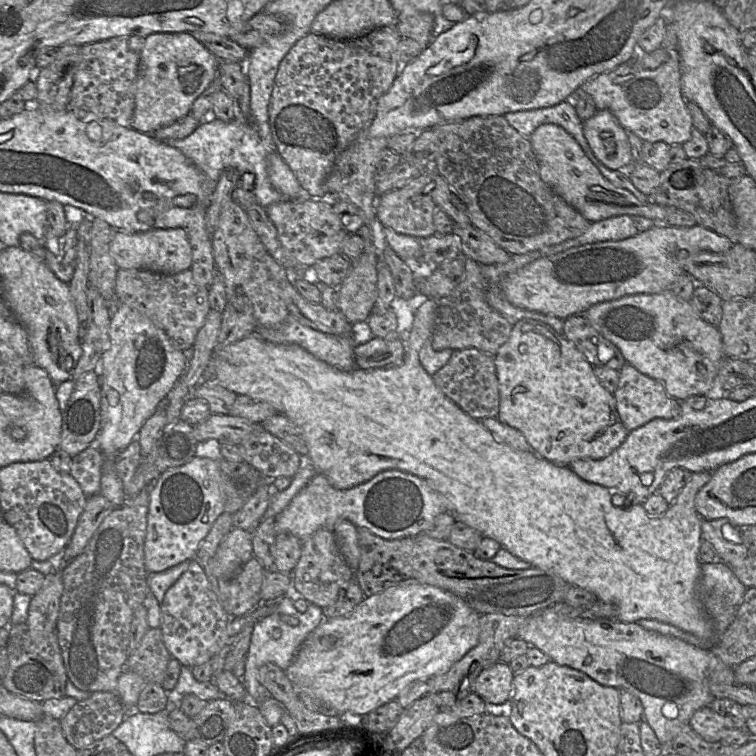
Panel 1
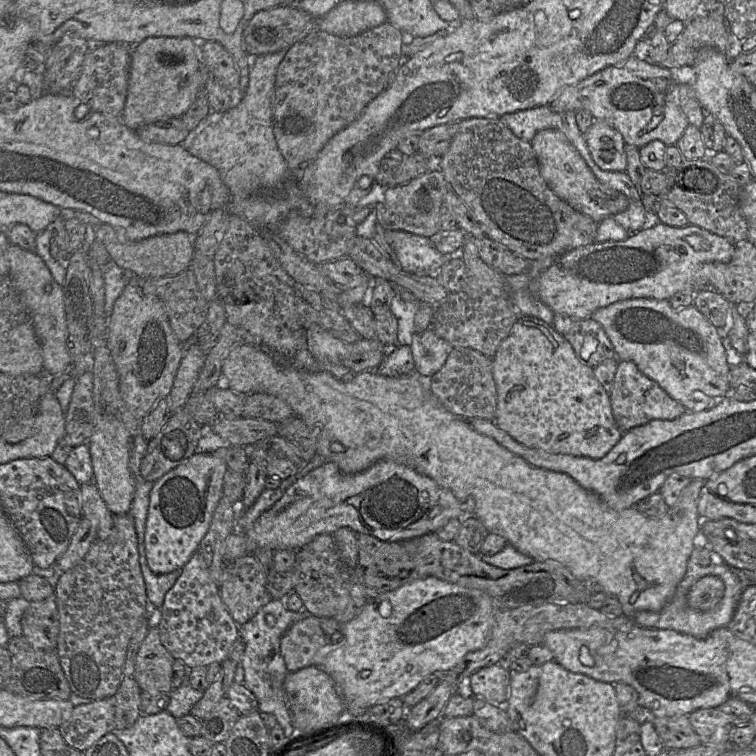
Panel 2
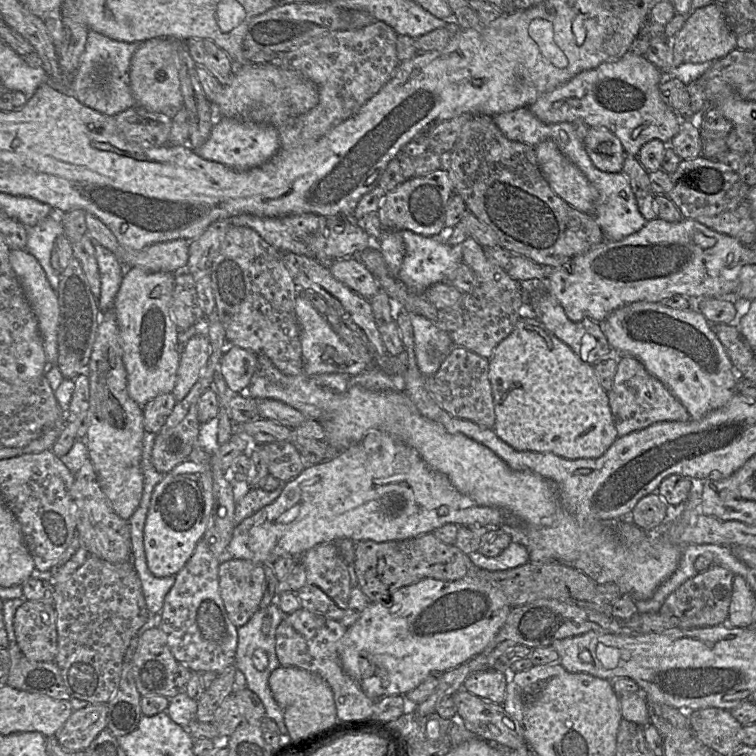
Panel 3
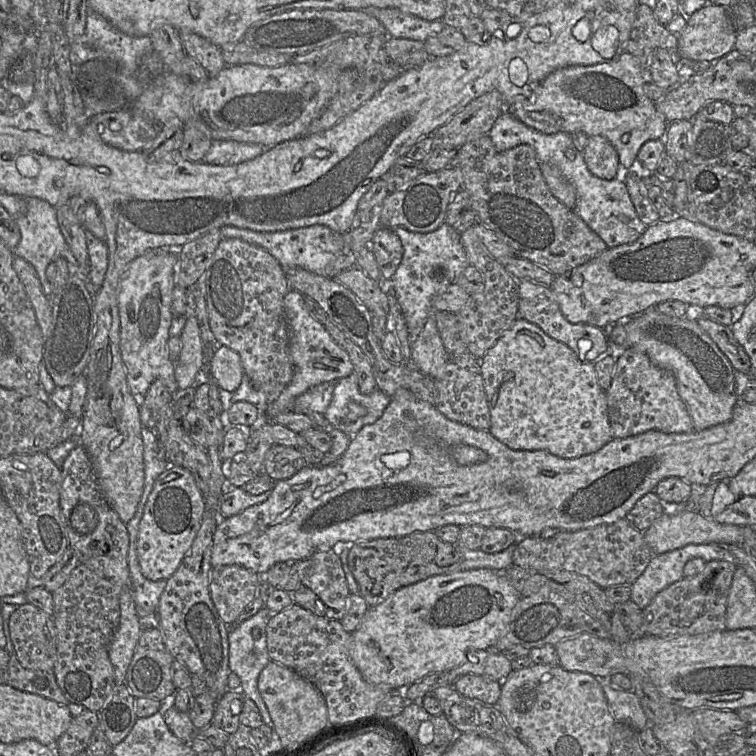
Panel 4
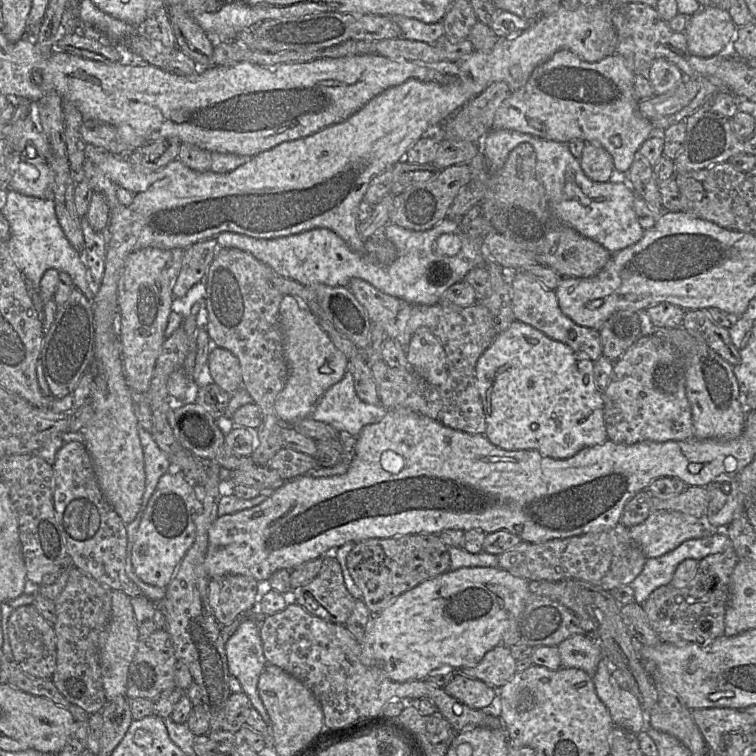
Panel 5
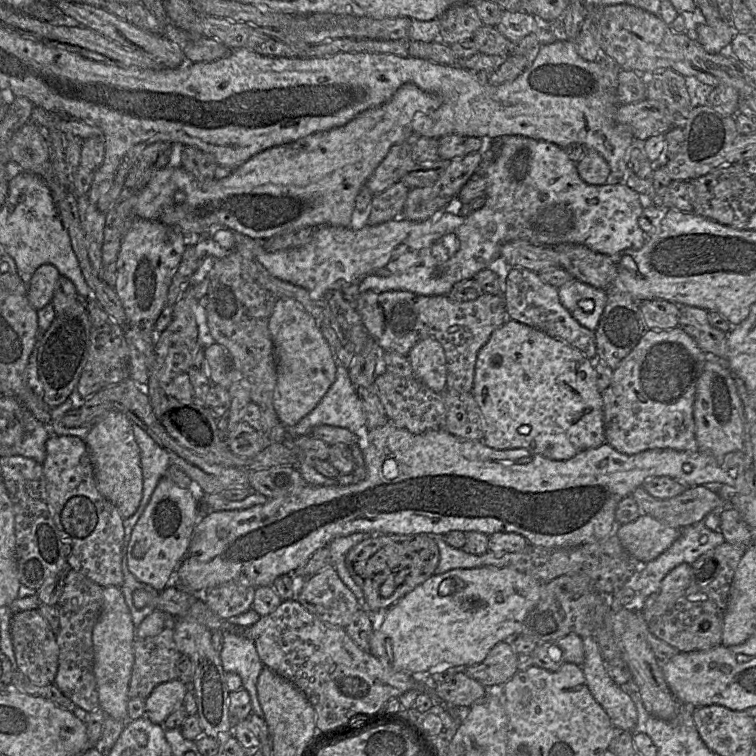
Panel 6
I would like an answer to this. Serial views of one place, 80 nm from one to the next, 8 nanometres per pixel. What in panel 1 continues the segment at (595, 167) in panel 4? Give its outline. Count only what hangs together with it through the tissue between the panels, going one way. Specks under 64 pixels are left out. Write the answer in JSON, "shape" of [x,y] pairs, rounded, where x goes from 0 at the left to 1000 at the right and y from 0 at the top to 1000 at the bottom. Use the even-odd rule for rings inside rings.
{"shape":[[[790,146],[770,167],[780,197],[800,221],[828,225],[836,218],[829,172],[806,146]]]}

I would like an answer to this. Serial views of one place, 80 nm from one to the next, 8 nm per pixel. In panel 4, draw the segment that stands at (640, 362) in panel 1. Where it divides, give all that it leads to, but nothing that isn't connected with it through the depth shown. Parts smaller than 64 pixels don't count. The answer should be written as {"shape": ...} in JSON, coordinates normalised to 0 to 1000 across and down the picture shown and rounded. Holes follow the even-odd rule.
{"shape":[[[862,406],[825,425],[829,459],[837,459],[853,467],[865,481],[892,496],[897,520],[913,548],[918,570],[963,558],[968,553],[971,538],[979,528],[974,520],[972,488],[948,455],[929,437],[922,422],[884,418],[872,413],[868,406]]]}

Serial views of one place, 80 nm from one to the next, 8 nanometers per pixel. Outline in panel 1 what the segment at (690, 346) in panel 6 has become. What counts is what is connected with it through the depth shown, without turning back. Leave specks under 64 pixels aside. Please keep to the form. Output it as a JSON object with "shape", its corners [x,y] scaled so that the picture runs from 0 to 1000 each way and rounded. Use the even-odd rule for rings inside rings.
{"shape":[[[831,480],[819,491],[817,508],[811,525],[815,544],[831,571],[853,562],[864,554],[885,556],[899,546],[899,532],[886,525],[873,505],[849,495]]]}

